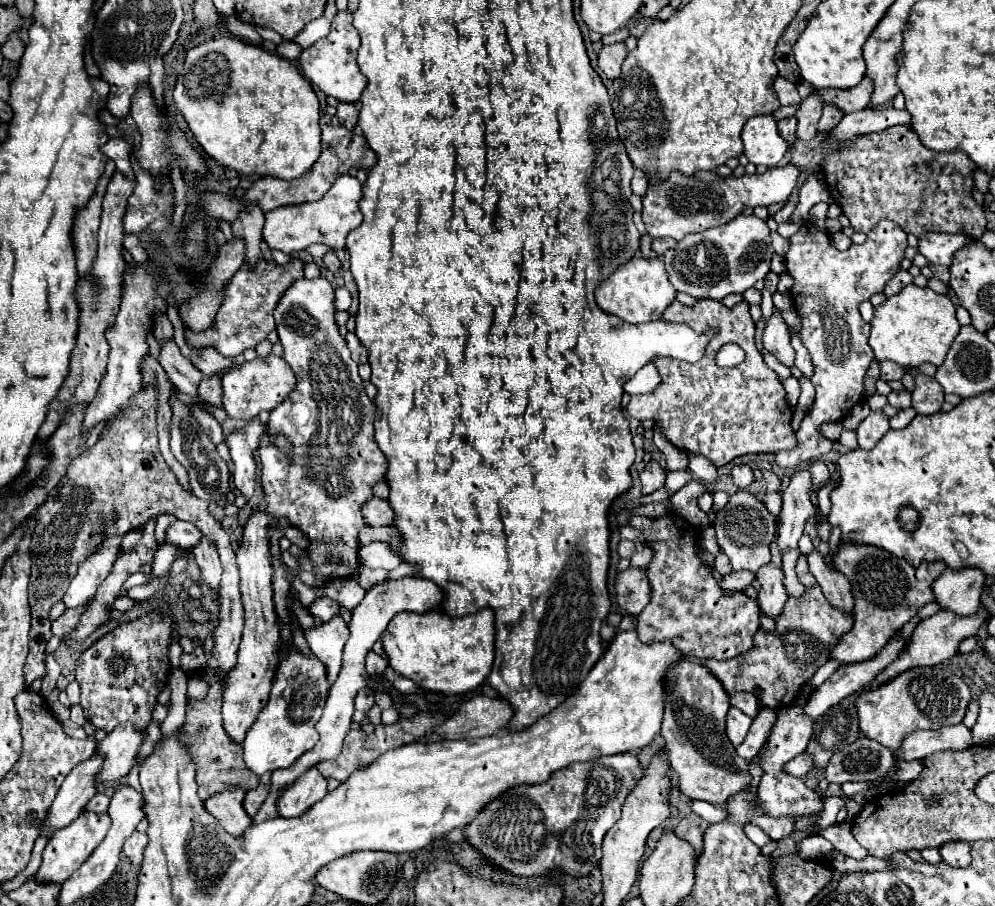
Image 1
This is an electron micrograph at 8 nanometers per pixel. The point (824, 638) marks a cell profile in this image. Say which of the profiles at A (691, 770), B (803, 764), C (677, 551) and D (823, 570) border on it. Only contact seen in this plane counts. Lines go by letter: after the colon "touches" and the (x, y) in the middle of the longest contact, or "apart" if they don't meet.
A: touches (716, 677)
B: apart
C: touches (738, 654)
D: touches (821, 589)

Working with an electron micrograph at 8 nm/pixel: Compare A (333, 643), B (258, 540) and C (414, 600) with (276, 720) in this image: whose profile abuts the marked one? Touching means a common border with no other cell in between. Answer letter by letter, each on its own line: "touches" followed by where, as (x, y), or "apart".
A: touches (324, 665)
B: touches (268, 696)
C: touches (315, 730)

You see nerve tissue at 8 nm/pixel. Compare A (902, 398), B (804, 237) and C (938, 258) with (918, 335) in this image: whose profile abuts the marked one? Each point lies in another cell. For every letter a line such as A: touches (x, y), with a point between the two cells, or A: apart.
A: apart
B: touches (869, 343)
C: apart

